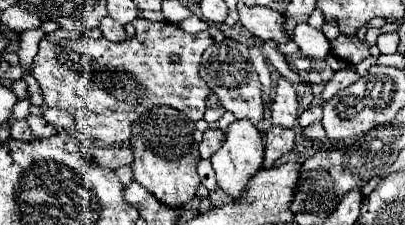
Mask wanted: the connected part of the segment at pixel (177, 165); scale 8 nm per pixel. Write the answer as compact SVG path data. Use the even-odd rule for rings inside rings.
M154 108L134 122L134 132L130 138L130 148L134 152L134 180L150 190L162 204L180 208L188 204L200 186L200 176L196 174L196 164L200 162L198 144L202 142L202 132L174 108Z

